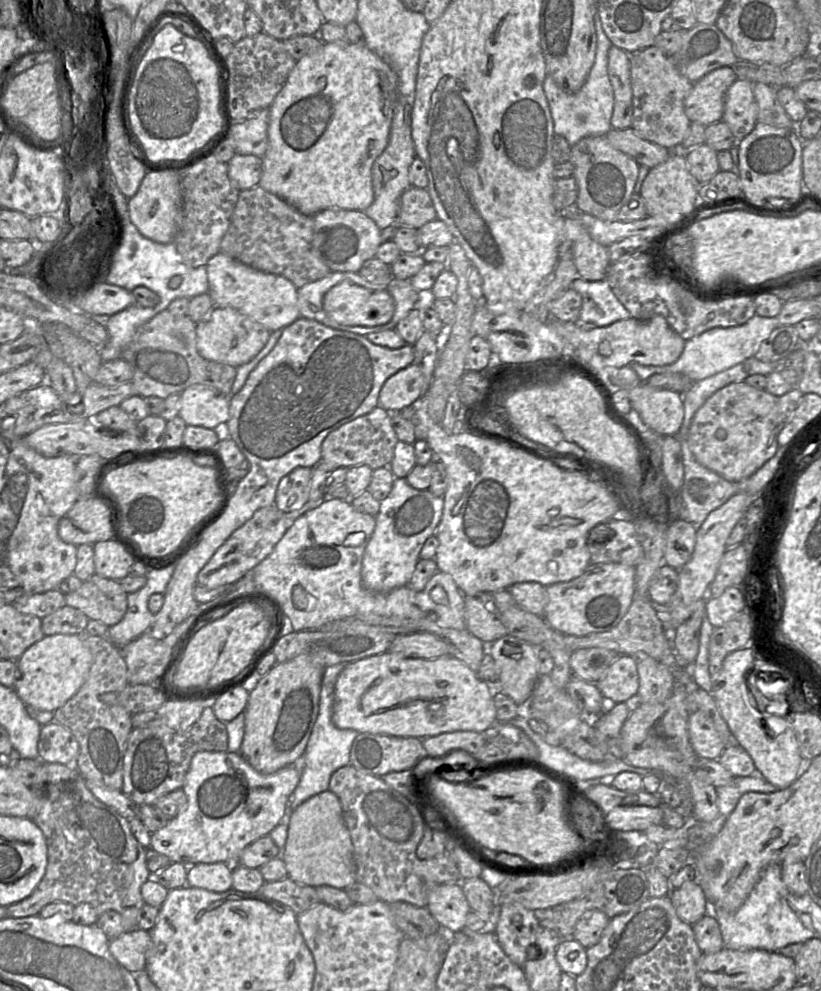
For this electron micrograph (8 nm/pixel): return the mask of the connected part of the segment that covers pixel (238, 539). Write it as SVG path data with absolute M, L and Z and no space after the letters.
M275 504L257 510L251 519L236 529L199 571L197 584L213 589L232 585L270 555L276 544L292 525L292 519Z

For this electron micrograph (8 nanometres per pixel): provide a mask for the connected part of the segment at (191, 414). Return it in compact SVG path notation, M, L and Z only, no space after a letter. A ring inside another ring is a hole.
M195 384L180 393L178 416L189 426L214 429L229 419L229 398L206 385Z

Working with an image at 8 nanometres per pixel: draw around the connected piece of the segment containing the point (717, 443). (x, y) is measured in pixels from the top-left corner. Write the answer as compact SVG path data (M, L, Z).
M731 383L716 391L695 413L686 441L695 459L726 480L746 479L778 450L778 435L790 421L803 393L793 387L781 396L747 383Z

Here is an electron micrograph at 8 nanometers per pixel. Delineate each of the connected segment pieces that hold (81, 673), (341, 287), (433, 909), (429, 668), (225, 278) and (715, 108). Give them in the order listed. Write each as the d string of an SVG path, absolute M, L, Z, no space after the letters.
M55 634L44 636L31 645L16 663L20 678L14 685L14 691L18 697L26 705L54 712L84 684L93 663L93 656L79 635Z
M342 281L324 295L323 309L339 324L373 327L391 320L395 302L387 290L375 291Z
M440 884L428 893L426 908L442 926L455 934L465 929L467 914L471 911L461 884Z
M385 651L381 654L350 662L344 666L335 683L332 722L339 729L352 729L358 733L405 736L418 739L425 739L427 737L437 736L441 733L455 731L475 731L483 733L497 722L493 701L494 690L491 685L479 679L472 669L452 656L443 656L436 659L421 659L403 657L390 651Z
M223 252L209 259L207 265L209 295L217 307L231 307L265 326L269 331L283 329L300 317L297 288L287 278L247 266Z
M720 67L695 82L685 100L685 113L690 121L706 127L721 121L726 92L736 80L731 67Z

